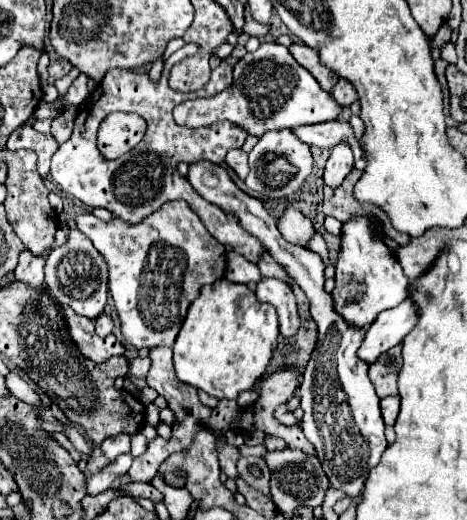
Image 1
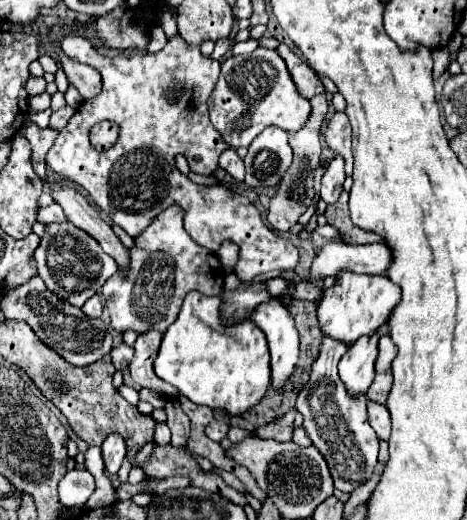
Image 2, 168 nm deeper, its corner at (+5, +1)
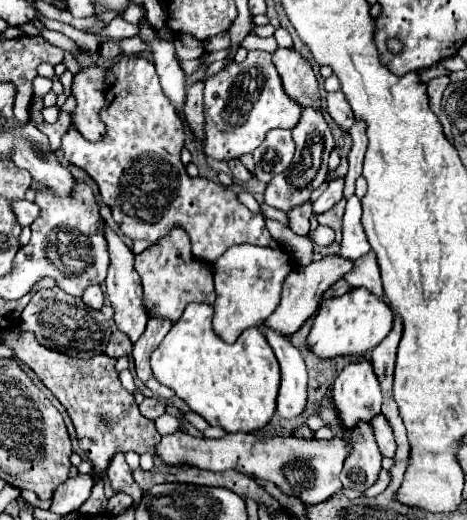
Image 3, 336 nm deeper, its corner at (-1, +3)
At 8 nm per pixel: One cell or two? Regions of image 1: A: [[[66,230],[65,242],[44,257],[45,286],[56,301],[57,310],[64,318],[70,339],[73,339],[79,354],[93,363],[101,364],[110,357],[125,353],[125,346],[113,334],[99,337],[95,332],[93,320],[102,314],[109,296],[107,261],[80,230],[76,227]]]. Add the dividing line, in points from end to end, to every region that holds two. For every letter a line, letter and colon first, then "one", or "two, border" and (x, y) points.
A: two, border (56, 303), (68, 306), (78, 314), (92, 320)

